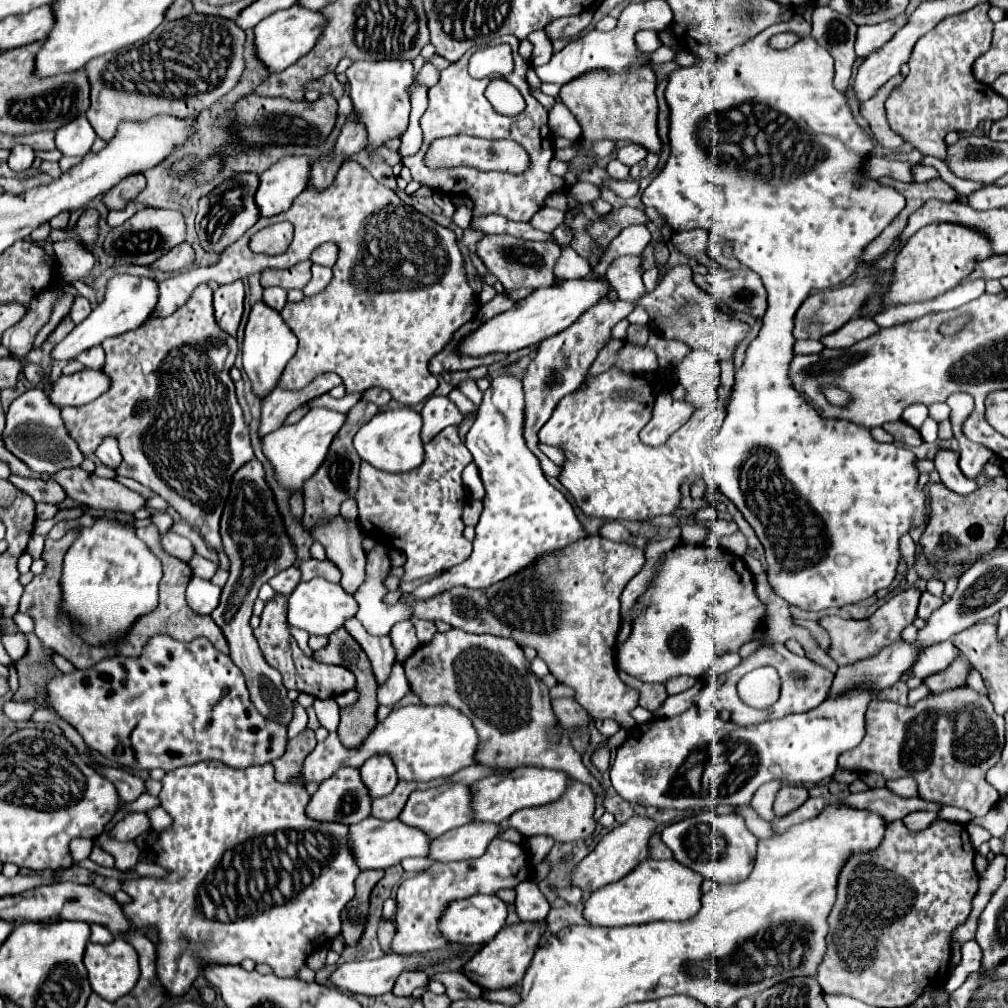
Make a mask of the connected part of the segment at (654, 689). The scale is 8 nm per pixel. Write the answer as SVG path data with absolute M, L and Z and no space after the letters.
M618 670L618 674L620 674L620 678L626 684L630 684L630 686L634 686L634 688L640 690L640 706L646 708L646 710L650 710L650 712L658 710L664 704L664 700L668 698L666 688L662 684L644 684L644 682L640 682L640 680L624 674L622 670Z

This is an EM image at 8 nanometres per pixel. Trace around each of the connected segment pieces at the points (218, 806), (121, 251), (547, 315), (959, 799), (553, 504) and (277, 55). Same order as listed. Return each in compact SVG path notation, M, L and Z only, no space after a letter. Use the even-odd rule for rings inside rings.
M198 762L166 772L162 784L160 802L162 808L168 810L168 814L174 818L174 824L172 828L160 832L156 844L152 846L152 852L156 854L156 864L168 868L170 876L138 878L126 880L122 884L122 890L134 898L132 904L124 904L124 912L130 918L132 926L138 930L148 930L148 926L158 928L160 944L156 950L158 978L162 986L168 990L168 994L182 996L188 992L206 962L240 964L244 958L272 966L276 976L298 978L298 970L306 964L306 958L312 954L312 950L340 936L340 914L344 906L354 898L354 880L360 874L360 866L348 852L348 826L316 822L308 818L306 806L310 794L304 786L276 782L272 764L234 770L220 762ZM278 830L310 832L316 836L316 850L306 848L306 836L298 836L298 840L290 840L288 844L288 856L294 862L294 868L306 868L302 870L302 876L306 874L306 880L310 880L298 894L292 894L292 898L286 898L280 892L278 884L268 886L266 880L260 880L258 886L246 854L248 842L264 834L274 834Z
M142 208L132 218L128 218L122 226L112 228L102 242L102 248L108 256L120 258L128 264L154 264L168 250L182 244L184 236L186 236L186 224L178 210Z
M580 278L580 280L566 280L562 284L554 284L548 288L534 290L524 300L516 302L504 314L488 320L476 332L466 336L460 342L462 356L486 356L492 352L516 352L520 348L528 348L532 344L542 342L548 336L554 336L568 326L572 326L588 308L596 306L600 300L608 296L612 284L606 278Z
M964 686L964 688L950 688L948 692L942 692L942 694L928 694L926 698L916 702L914 706L900 706L900 704L888 702L888 700L872 700L872 704L868 706L868 712L866 712L866 736L864 736L864 740L854 750L844 752L838 758L838 764L844 766L844 768L850 768L850 770L856 770L856 772L880 772L888 780L898 780L898 778L904 778L904 776L912 776L918 782L918 790L920 790L920 796L924 800L940 802L940 804L946 804L946 806L958 806L958 808L964 808L964 810L972 812L974 816L986 816L990 812L990 808L994 808L1000 800L996 790L986 782L986 772L1000 760L1002 748L1004 748L1004 718L994 712L992 702L988 700L988 696L978 694L970 686Z
M500 374L496 378L492 378L490 388L484 392L484 400L482 406L478 410L478 418L472 424L472 428L466 434L466 448L470 450L474 464L478 466L482 484L486 488L486 496L484 496L484 510L480 516L480 522L476 524L476 538L474 538L474 552L470 554L468 560L464 560L458 566L452 566L450 570L442 572L440 576L420 584L410 596L418 602L418 600L428 600L436 594L442 594L450 588L456 586L466 586L470 590L480 590L480 588L488 588L524 568L528 568L528 564L534 564L540 556L564 550L568 544L574 544L576 540L586 538L586 530L584 526L578 522L572 504L566 500L566 496L556 490L546 476L540 470L540 464L536 460L536 456L526 448L524 438L522 438L522 424L524 424L524 394L522 394L522 382L512 376L512 374Z
M294 4L292 8L274 12L272 16L264 18L260 24L256 24L254 28L254 44L258 50L258 58L266 64L266 68L270 72L282 72L284 68L288 68L290 64L294 64L296 60L300 60L302 56L306 56L312 46L316 44L318 36L324 32L326 28L326 16L318 10L308 10L300 4Z

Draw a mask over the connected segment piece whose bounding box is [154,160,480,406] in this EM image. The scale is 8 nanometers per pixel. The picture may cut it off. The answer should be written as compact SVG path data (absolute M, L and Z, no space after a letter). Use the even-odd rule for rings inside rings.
M346 160L342 164L330 188L316 190L314 186L308 186L288 210L270 218L260 218L240 240L236 240L236 244L224 250L216 266L190 268L176 274L174 278L160 282L160 302L154 314L172 314L202 282L216 280L218 284L230 284L238 278L248 278L250 274L262 272L266 268L292 268L294 264L308 260L310 254L324 242L334 242L338 246L338 262L332 267L332 282L320 294L305 297L297 303L287 302L282 310L283 319L288 320L288 328L298 339L298 349L288 362L278 386L286 390L298 390L310 384L318 374L334 372L342 378L348 394L378 386L388 390L392 398L402 406L416 406L424 402L438 388L438 380L430 374L428 362L432 360L432 356L444 350L458 328L462 328L476 316L480 302L468 284L464 258L456 244L456 234L402 202L394 194L394 190L376 182L356 160ZM282 220L288 220L294 226L294 240L288 250L280 256L254 254L248 248L250 236L270 226L270 222Z

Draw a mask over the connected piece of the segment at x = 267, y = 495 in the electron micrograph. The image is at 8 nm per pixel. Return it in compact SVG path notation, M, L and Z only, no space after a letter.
M256 458L244 464L244 468L238 468L236 476L232 476L230 496L226 500L220 522L220 536L232 566L230 566L230 578L220 596L220 606L212 612L212 618L218 624L218 628L224 630L224 638L228 640L230 646L230 656L234 664L244 672L250 698L256 710L262 716L278 720L280 724L288 726L294 716L294 702L286 696L288 690L282 684L280 672L276 672L276 668L272 668L264 660L250 628L250 616L260 586L296 562L296 546L286 534L284 518L264 478L264 466Z

